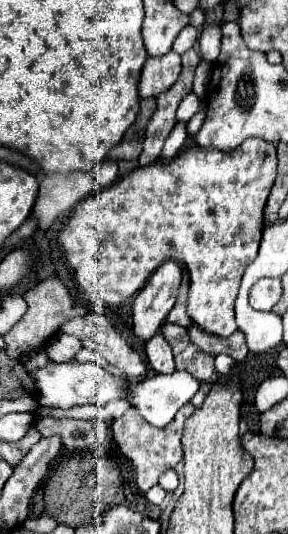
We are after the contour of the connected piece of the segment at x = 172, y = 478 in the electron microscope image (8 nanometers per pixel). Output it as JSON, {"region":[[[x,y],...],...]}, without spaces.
{"region":[[[166,470],[162,476],[160,476],[160,486],[166,490],[166,492],[174,492],[176,486],[178,486],[178,476],[174,470]]]}

